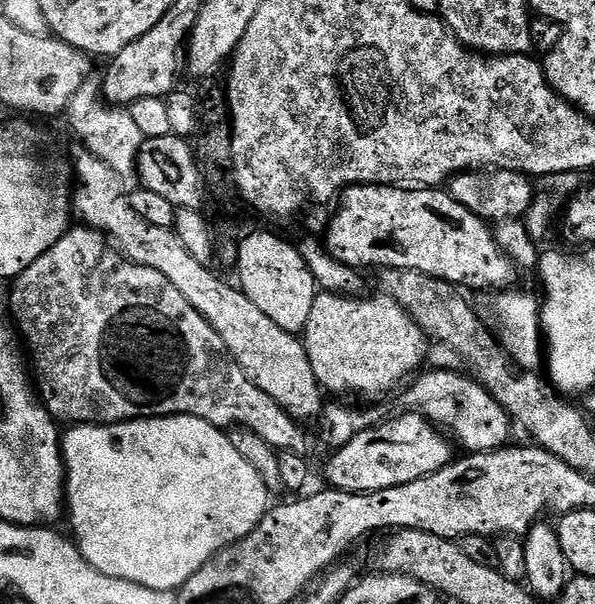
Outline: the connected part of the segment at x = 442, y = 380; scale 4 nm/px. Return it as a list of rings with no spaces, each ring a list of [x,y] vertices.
[[[433,370],[430,374],[424,374],[408,387],[410,390],[405,394],[405,402],[409,406],[406,407],[416,408],[434,426],[448,431],[455,442],[457,437],[456,445],[461,445],[462,451],[500,450],[510,441],[509,433],[515,430],[514,423],[508,412],[489,395],[480,382],[472,377],[464,378],[453,370]]]

